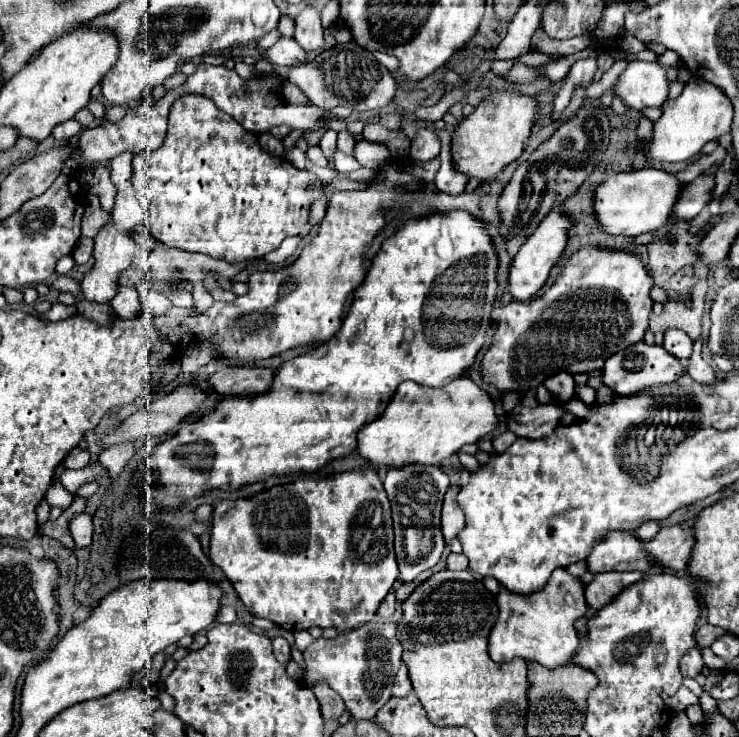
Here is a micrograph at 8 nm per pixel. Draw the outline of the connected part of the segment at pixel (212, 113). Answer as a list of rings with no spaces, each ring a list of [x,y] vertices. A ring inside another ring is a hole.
[[[184,96],[184,98],[178,98],[170,110],[170,120],[168,120],[168,136],[164,140],[164,144],[158,148],[158,150],[152,150],[152,152],[140,152],[134,156],[132,160],[132,168],[134,168],[134,174],[132,174],[132,182],[134,182],[134,188],[140,196],[144,196],[144,200],[148,200],[148,220],[150,220],[150,226],[152,226],[152,234],[166,246],[172,246],[172,248],[180,248],[180,250],[186,250],[186,252],[202,252],[202,254],[208,254],[212,258],[218,258],[218,260],[226,260],[226,262],[242,262],[242,260],[252,260],[252,258],[262,258],[264,254],[276,250],[284,238],[288,236],[308,236],[310,234],[310,206],[322,198],[322,188],[320,186],[312,186],[310,190],[306,190],[306,182],[312,180],[312,174],[308,170],[298,170],[294,168],[288,160],[284,158],[274,158],[270,156],[266,150],[260,148],[258,144],[258,136],[244,130],[240,124],[236,124],[234,118],[230,118],[226,112],[218,110],[208,98],[204,96]]]

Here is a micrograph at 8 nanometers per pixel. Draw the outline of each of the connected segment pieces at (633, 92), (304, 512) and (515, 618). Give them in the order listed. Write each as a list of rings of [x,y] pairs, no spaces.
[[[634,60],[620,74],[618,82],[612,86],[612,92],[634,110],[662,106],[668,98],[666,70],[658,62]]]
[[[372,468],[364,470],[352,470],[352,472],[342,472],[330,478],[304,478],[296,480],[292,484],[282,484],[274,486],[266,492],[260,492],[258,496],[252,498],[240,498],[240,500],[220,500],[214,506],[214,520],[212,520],[212,538],[210,538],[210,560],[222,568],[222,572],[228,576],[232,582],[238,598],[244,602],[250,614],[260,616],[260,618],[270,618],[274,624],[282,626],[284,630],[298,632],[298,630],[308,630],[312,626],[320,628],[330,628],[334,626],[338,632],[348,632],[356,626],[362,626],[370,622],[376,616],[376,610],[384,596],[392,590],[392,584],[398,580],[398,562],[394,554],[394,532],[392,532],[392,516],[390,516],[390,502],[384,492],[384,486],[378,478],[378,474]]]
[[[564,568],[554,570],[544,588],[534,594],[512,594],[500,588],[496,604],[500,614],[488,634],[488,654],[494,662],[524,658],[526,662],[538,662],[546,668],[556,668],[564,666],[576,652],[578,632],[574,630],[574,620],[586,612],[586,600],[584,586]]]

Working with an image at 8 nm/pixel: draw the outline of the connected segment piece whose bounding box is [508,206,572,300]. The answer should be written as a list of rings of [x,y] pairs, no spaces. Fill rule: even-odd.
[[[556,206],[548,218],[540,222],[540,226],[534,230],[534,234],[520,246],[518,254],[510,262],[510,276],[508,276],[508,292],[516,300],[530,300],[546,282],[552,266],[560,258],[566,240],[568,240],[568,228],[572,226],[572,220],[560,212],[560,206]]]

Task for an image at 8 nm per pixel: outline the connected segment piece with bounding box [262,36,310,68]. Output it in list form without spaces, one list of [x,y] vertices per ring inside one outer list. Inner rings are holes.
[[[280,38],[272,48],[266,50],[266,54],[262,56],[262,60],[268,60],[270,64],[276,66],[294,66],[296,62],[306,62],[308,52],[294,40],[294,38]]]

